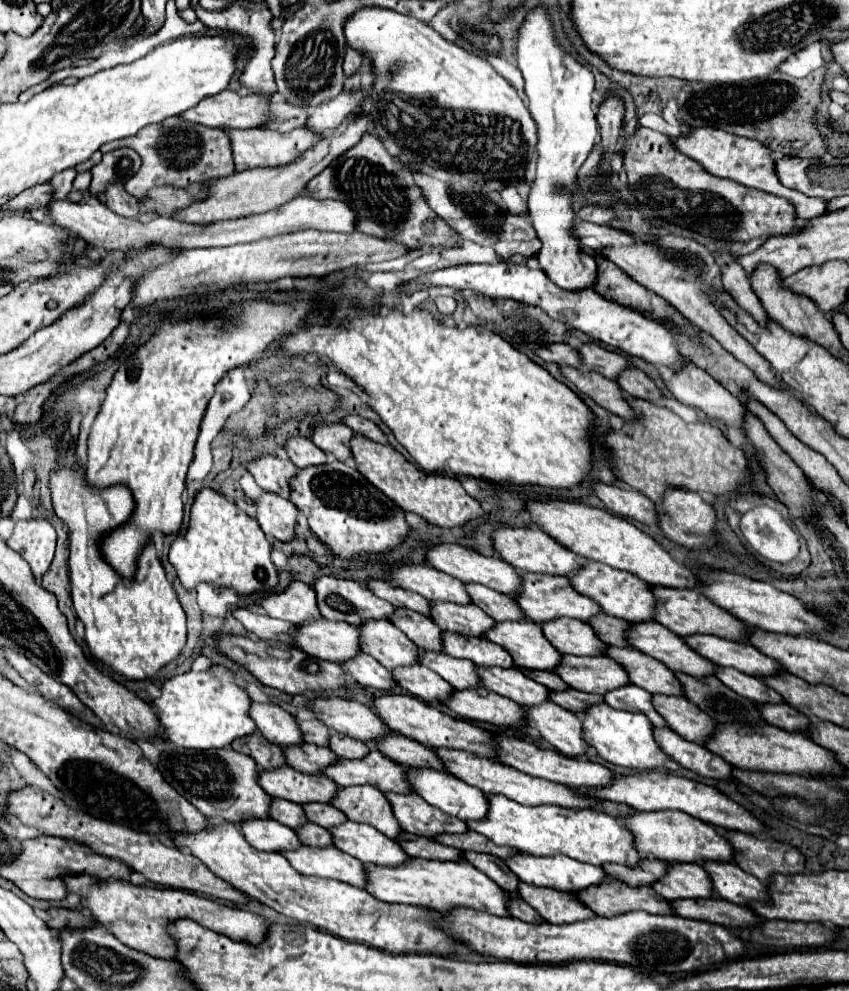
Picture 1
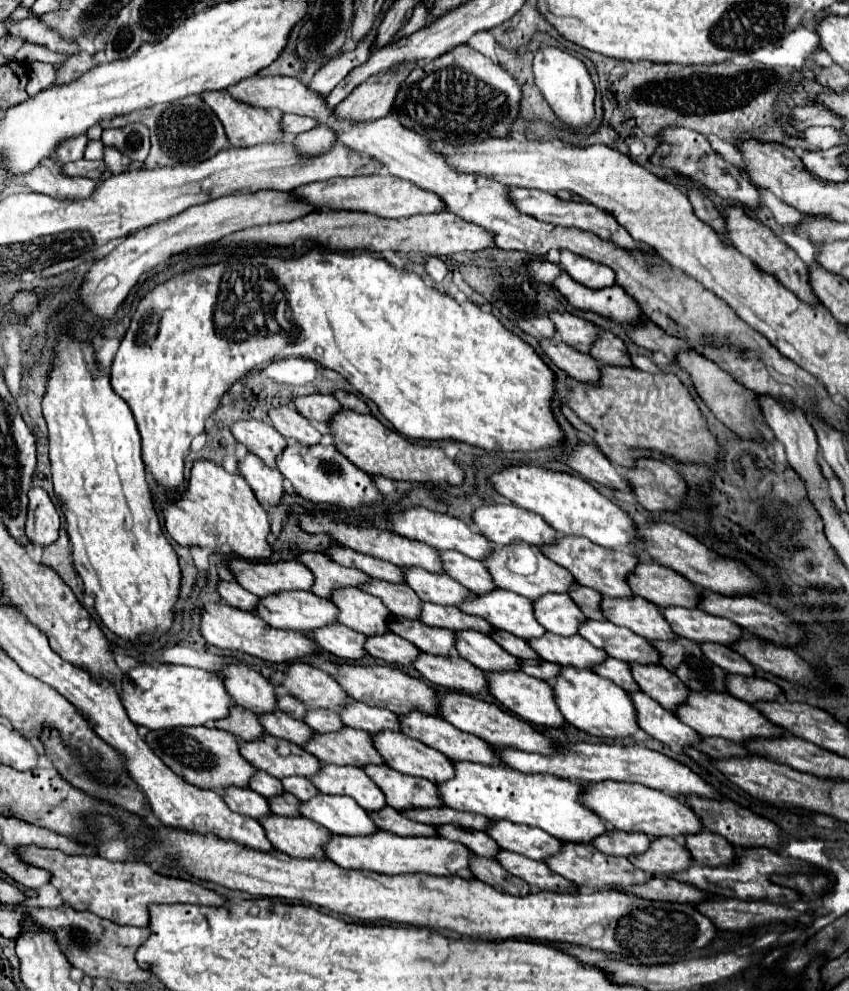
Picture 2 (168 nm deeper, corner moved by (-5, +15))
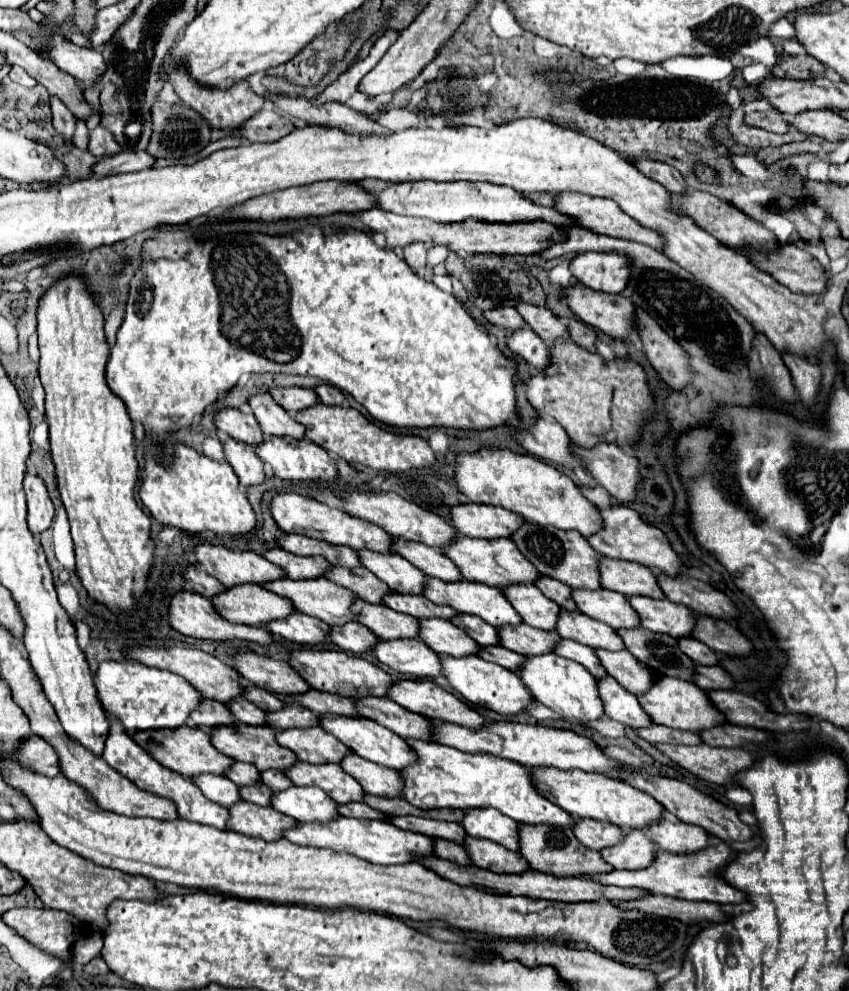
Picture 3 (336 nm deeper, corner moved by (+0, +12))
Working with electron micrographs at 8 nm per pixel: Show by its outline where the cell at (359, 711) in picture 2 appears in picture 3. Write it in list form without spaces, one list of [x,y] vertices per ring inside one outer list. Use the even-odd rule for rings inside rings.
[[[314,688],[308,690],[302,696],[282,696],[284,702],[300,702],[312,712],[318,714],[342,714],[342,716],[360,716],[356,710],[356,704],[344,696],[332,696],[326,692],[316,692]]]

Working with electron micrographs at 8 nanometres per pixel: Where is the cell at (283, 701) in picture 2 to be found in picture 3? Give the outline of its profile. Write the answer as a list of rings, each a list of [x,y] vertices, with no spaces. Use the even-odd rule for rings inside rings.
[[[246,688],[244,698],[252,700],[258,708],[262,708],[266,712],[278,712],[278,710],[284,708],[284,702],[276,694],[268,692],[268,690],[262,690],[262,688]]]

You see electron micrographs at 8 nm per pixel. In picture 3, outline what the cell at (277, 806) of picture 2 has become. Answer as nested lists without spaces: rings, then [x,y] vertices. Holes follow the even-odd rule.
[[[260,784],[260,788],[240,788],[240,796],[256,806],[270,806],[272,802],[272,790],[264,784]]]

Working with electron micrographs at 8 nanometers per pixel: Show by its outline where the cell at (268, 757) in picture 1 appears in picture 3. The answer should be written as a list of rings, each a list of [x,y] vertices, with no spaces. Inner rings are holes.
[[[204,700],[200,712],[192,712],[190,720],[200,728],[210,728],[210,730],[218,728],[218,726],[232,726],[236,722],[236,718],[228,710],[228,706],[214,702],[214,700]]]

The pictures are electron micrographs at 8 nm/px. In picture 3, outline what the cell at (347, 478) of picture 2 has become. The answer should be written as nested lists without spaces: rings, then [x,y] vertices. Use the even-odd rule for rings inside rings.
[[[270,438],[268,442],[260,444],[260,448],[256,448],[256,454],[260,456],[262,462],[268,462],[274,468],[274,474],[280,480],[290,480],[290,482],[298,482],[298,480],[310,480],[310,482],[336,482],[338,480],[338,466],[336,460],[332,460],[328,456],[328,452],[324,452],[324,448],[320,448],[318,444],[312,444],[310,440],[292,440],[292,438]]]

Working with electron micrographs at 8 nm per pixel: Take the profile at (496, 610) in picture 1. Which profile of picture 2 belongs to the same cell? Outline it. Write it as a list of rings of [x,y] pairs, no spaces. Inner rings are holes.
[[[441,551],[441,561],[445,565],[445,573],[465,585],[471,593],[489,593],[495,589],[495,583],[483,561],[473,561],[455,551]]]

